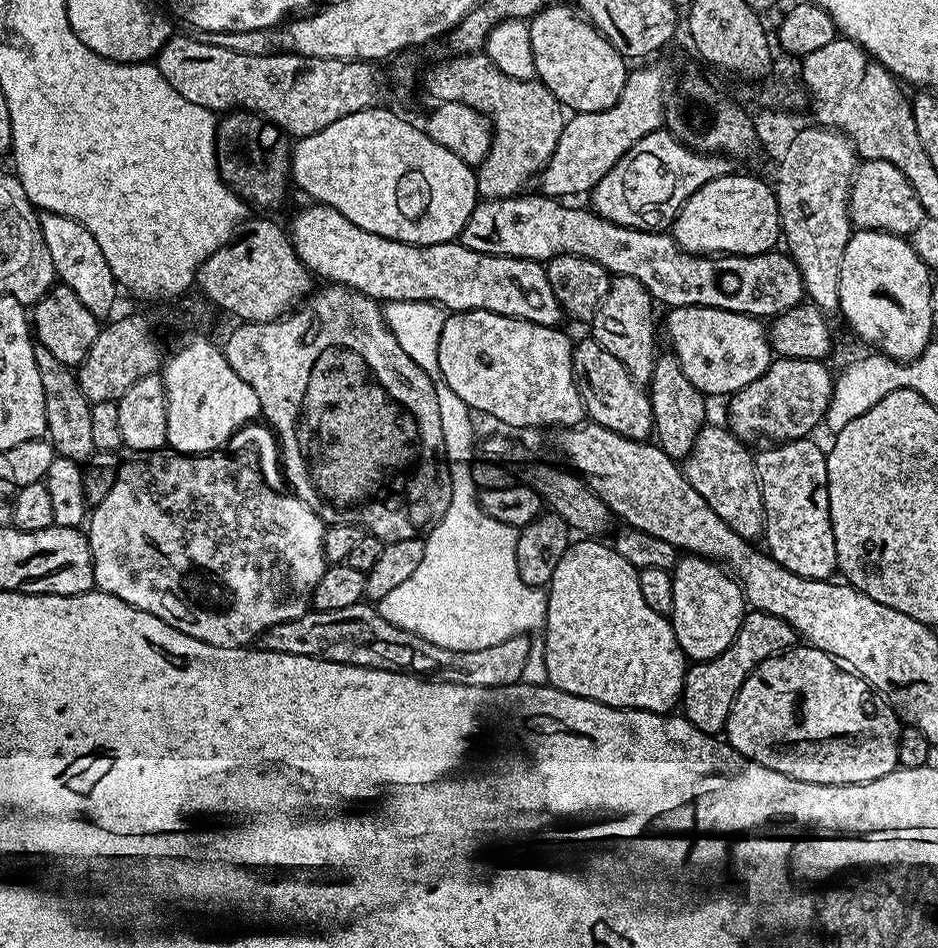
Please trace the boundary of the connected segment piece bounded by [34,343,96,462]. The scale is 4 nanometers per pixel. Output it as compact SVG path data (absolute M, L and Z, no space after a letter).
M36 344L34 358L38 362L38 374L42 377L42 394L46 402L47 439L55 448L55 455L65 456L77 462L91 461L96 447L92 441L90 410L93 404L82 394L76 380L76 372L69 365L58 362L46 346Z

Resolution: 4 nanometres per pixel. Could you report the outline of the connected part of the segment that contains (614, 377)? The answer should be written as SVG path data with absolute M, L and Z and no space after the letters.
M585 338L576 340L572 350L572 375L576 381L576 388L584 403L587 419L593 424L601 424L606 430L614 430L614 434L622 434L622 438L647 441L653 435L652 407L647 391L633 380L630 370L610 354L597 340Z

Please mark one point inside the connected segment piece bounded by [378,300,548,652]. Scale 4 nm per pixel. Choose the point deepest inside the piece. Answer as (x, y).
(467, 594)

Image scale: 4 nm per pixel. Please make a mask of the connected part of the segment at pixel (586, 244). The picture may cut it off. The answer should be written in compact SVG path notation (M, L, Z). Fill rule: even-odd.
M543 194L536 196L506 196L499 200L481 199L470 214L466 226L458 237L459 243L470 250L491 256L509 256L523 260L547 262L556 256L582 256L594 260L616 276L638 278L652 295L653 301L673 308L717 308L741 312L757 318L775 318L786 310L798 306L805 299L804 279L792 257L780 250L763 252L757 256L730 256L727 254L697 254L686 252L664 230L627 228L603 220L595 212L584 208L567 208L567 203Z

